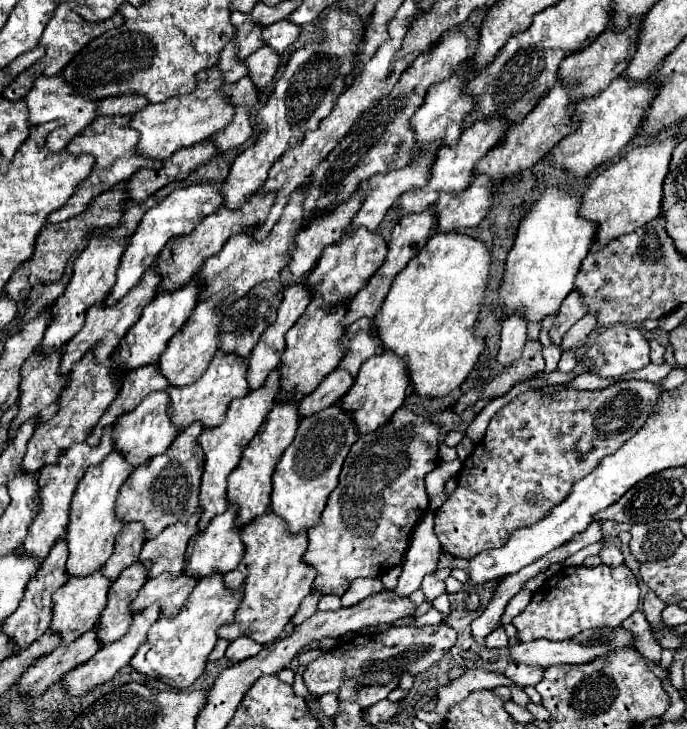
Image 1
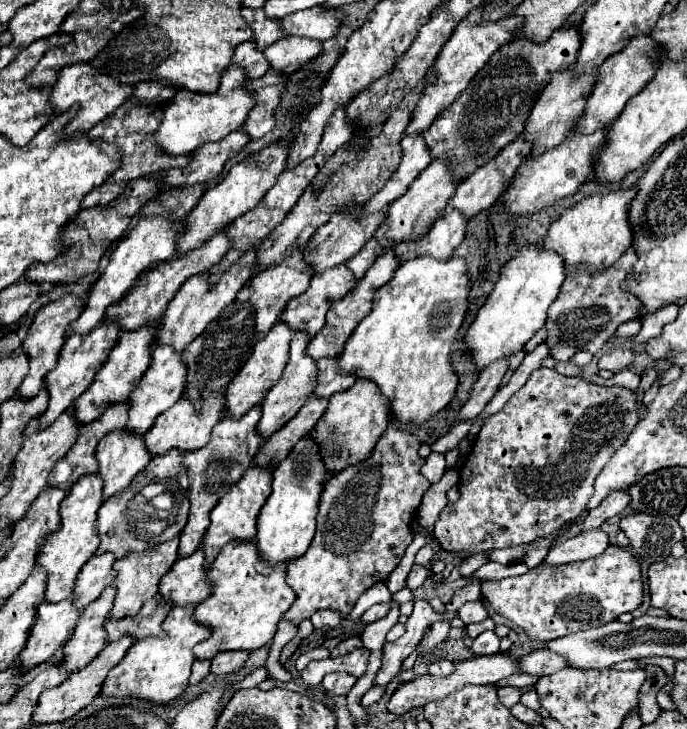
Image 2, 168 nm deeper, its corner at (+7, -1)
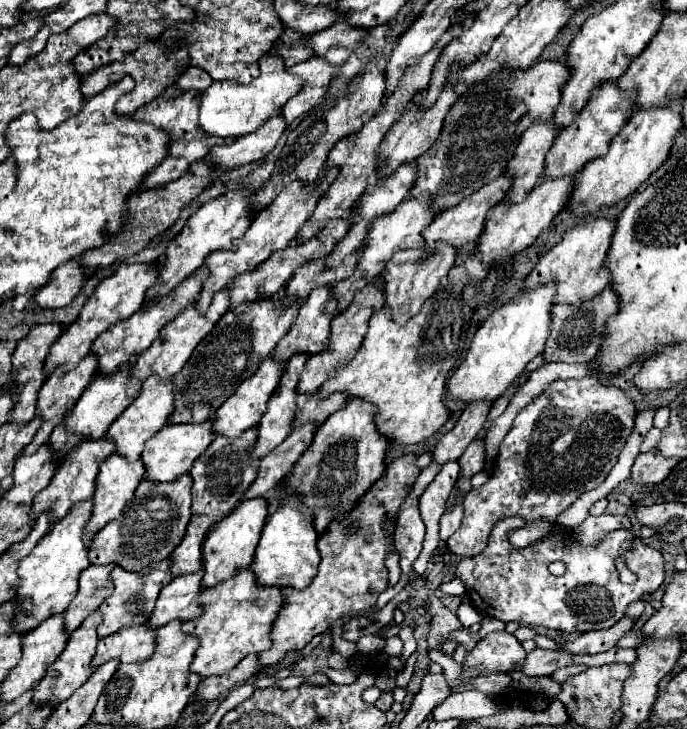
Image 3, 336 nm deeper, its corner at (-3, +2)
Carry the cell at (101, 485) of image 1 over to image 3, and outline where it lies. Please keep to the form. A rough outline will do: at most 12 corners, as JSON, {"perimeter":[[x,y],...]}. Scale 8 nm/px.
{"perimeter":[[93,500],[77,502],[19,564],[17,614],[29,632],[63,612],[91,566],[83,536]]}

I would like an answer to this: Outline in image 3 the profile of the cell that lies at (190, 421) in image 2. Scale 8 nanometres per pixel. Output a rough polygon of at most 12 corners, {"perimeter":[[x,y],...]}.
{"perimeter":[[213,420],[165,424],[141,454],[145,478],[187,474],[213,442]]}

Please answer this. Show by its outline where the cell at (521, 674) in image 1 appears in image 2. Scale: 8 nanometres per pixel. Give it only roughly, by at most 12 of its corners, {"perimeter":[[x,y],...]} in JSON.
{"perimeter":[[549,649],[531,651],[519,663],[521,673],[549,675],[565,665]]}

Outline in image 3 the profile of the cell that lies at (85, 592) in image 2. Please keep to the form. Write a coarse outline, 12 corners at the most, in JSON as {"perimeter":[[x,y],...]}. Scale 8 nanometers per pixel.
{"perimeter":[[115,564],[89,566],[65,610],[67,632],[95,612],[113,590]]}

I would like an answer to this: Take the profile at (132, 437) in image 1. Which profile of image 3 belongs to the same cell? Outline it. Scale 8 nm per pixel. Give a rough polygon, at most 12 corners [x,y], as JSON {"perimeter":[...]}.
{"perimeter":[[115,452],[99,464],[89,538],[121,516],[145,476]]}

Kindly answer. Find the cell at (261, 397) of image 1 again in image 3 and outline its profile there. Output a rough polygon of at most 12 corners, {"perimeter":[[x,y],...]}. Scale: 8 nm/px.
{"perimeter":[[257,426],[217,436],[197,458],[193,516],[173,576],[203,566],[209,528],[241,502],[261,460]]}

